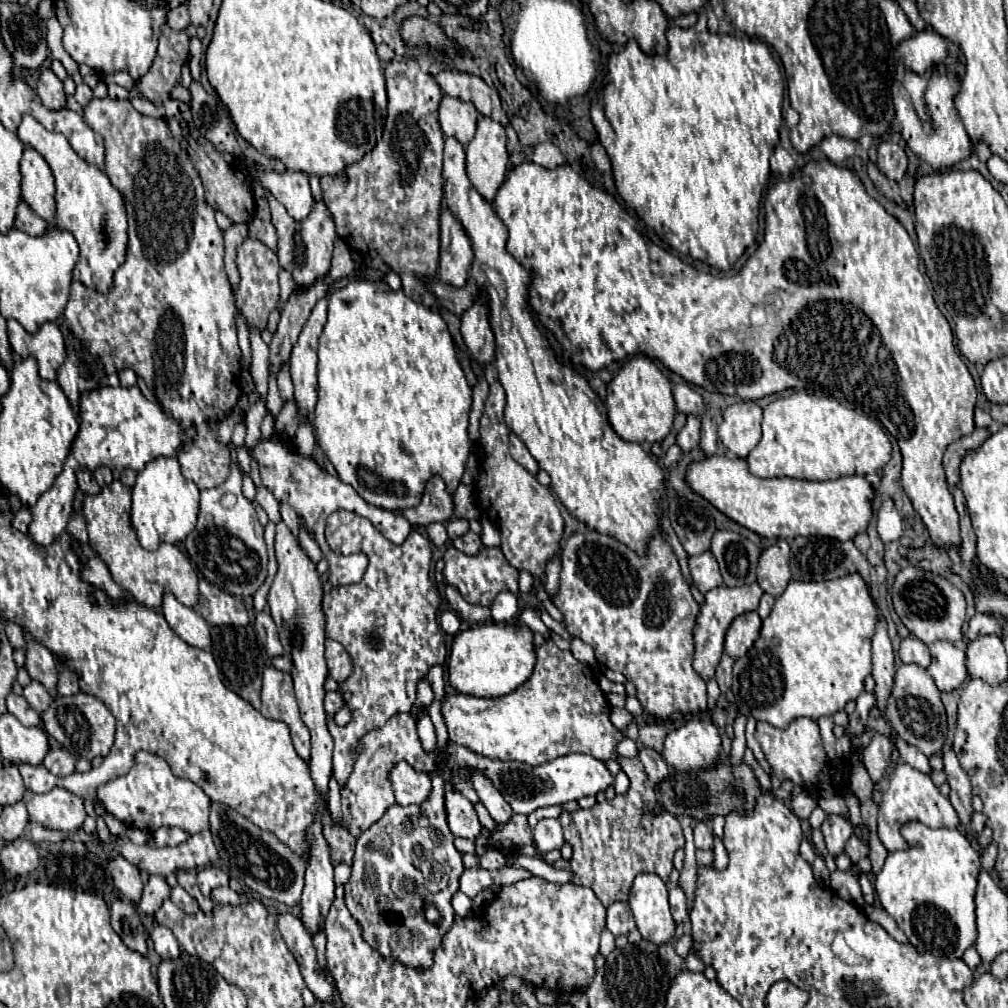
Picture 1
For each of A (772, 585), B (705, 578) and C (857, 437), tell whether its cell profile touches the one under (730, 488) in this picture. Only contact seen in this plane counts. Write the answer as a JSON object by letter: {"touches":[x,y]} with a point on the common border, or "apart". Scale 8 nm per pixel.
{"A":{"touches":[781,538]},"B":"apart","C":{"touches":[798,478]}}

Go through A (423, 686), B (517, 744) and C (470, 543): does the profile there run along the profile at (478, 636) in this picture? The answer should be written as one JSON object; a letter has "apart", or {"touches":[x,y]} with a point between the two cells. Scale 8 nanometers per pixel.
{"A":"apart","B":{"touches":[509,692]},"C":"apart"}

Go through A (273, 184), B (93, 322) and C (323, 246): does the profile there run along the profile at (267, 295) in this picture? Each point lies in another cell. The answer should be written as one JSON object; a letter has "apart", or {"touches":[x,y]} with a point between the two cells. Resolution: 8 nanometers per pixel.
{"A":"apart","B":{"touches":[233,300]},"C":{"touches":[278,259]}}

